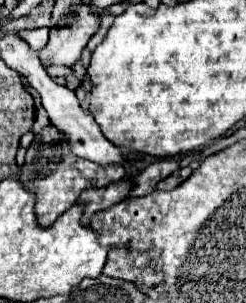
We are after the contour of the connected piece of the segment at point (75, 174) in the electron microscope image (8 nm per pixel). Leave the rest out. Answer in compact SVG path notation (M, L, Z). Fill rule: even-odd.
M47 125L39 135L35 135L31 147L27 149L25 165L21 167L19 181L35 195L35 215L41 227L51 227L59 215L75 205L81 191L91 187L107 187L109 183L125 177L125 169L121 165L103 167L87 159L75 157L65 141L67 139L53 125Z

